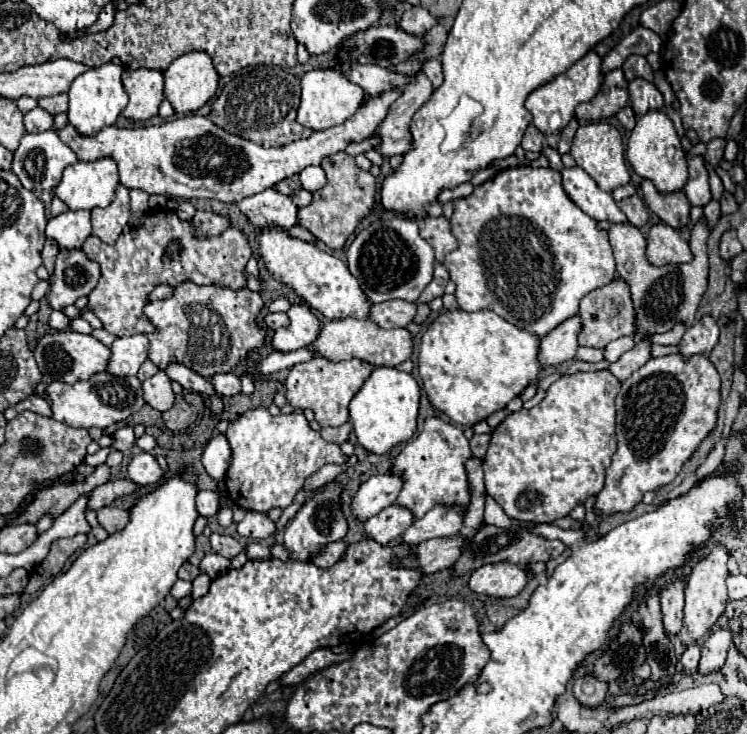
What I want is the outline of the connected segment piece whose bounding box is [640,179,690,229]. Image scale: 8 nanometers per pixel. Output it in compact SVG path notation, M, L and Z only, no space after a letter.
M642 179L640 189L644 193L644 201L650 211L654 211L666 225L678 229L688 223L690 201L686 199L684 191L674 193L660 193L650 179Z

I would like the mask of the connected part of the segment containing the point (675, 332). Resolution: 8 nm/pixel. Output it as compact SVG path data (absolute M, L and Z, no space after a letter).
M676 323L674 329L670 329L666 333L656 333L652 337L652 343L658 343L658 345L678 345L680 339L682 339L682 335L684 335L684 331L686 331L686 325Z

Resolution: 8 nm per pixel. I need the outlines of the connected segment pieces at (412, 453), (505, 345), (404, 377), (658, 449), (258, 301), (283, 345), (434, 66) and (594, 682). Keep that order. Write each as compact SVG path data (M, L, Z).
M428 417L424 421L424 429L406 443L406 447L396 457L392 469L404 477L404 487L396 499L398 505L408 507L416 519L424 517L434 505L462 505L468 507L470 491L468 479L464 471L464 461L470 459L468 439L462 435L462 429L444 423L440 417Z
M454 309L440 313L424 331L418 349L418 371L424 391L428 393L430 403L438 411L446 413L454 423L472 427L478 421L488 419L494 411L504 409L508 401L518 397L528 387L528 383L536 381L538 373L542 371L542 365L538 361L540 341L542 337L518 329L516 325L508 323L490 309L482 309L474 313Z
M376 367L348 405L350 423L354 427L358 443L370 453L384 455L392 451L398 443L408 441L416 433L418 401L420 389L410 373L396 371L390 367Z
M666 355L660 359L650 359L638 371L632 373L620 387L616 397L616 435L618 449L612 457L612 465L606 469L604 489L596 497L596 511L600 513L626 513L632 511L636 503L642 501L646 491L654 491L670 483L690 459L702 439L716 427L720 405L720 375L706 355L694 355L682 359L682 355Z
M190 281L180 283L174 295L164 301L152 301L142 311L154 325L154 333L148 333L148 359L166 369L168 365L182 363L202 377L216 373L230 373L250 351L266 345L266 329L258 325L258 315L264 309L260 293L250 289L232 291L220 285L194 285Z
M292 305L288 317L290 325L274 331L272 347L276 351L296 351L300 347L308 347L320 333L320 323L306 305Z
M430 59L430 61L426 61L426 63L422 65L422 71L424 71L424 75L432 81L434 87L440 87L440 85L442 85L444 75L442 75L442 63L440 63L440 59Z
M584 675L574 681L574 697L584 707L598 707L608 695L608 685L598 681L594 675Z

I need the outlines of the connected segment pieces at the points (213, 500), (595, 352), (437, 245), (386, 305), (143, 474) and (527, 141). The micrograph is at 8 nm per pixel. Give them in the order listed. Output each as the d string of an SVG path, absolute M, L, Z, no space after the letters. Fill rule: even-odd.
M200 491L196 497L196 509L202 517L212 517L218 513L220 505L218 505L218 493L216 491Z
M580 347L576 357L582 359L582 361L596 363L596 361L602 361L602 359L604 359L604 351L602 351L602 349L594 349L594 347Z
M426 217L422 223L420 223L420 233L422 237L434 247L436 251L436 261L444 261L444 257L454 251L458 247L458 241L456 237L450 233L450 223L448 219L444 217Z
M392 299L384 301L378 305L370 307L368 319L374 321L382 329L392 329L392 327L406 327L416 313L416 305L402 301L402 299Z
M150 453L136 455L128 465L128 479L142 487L158 483L162 479L162 475L164 475L164 469L158 465L156 457Z
M528 125L526 133L524 133L524 139L522 139L522 147L524 151L536 151L540 153L546 145L546 137L534 127L534 125Z

